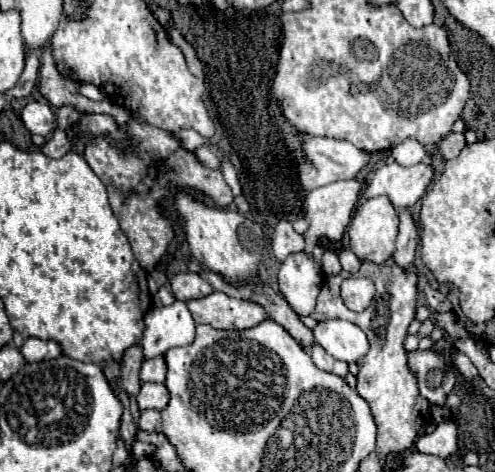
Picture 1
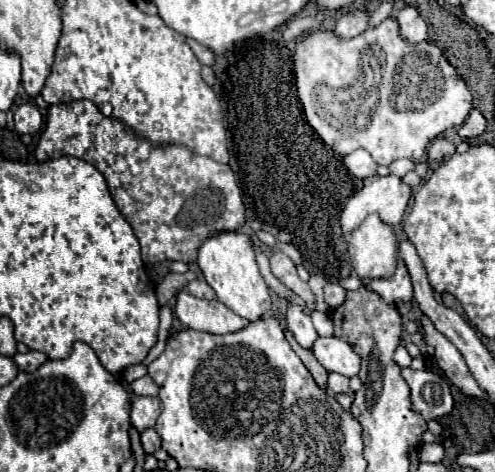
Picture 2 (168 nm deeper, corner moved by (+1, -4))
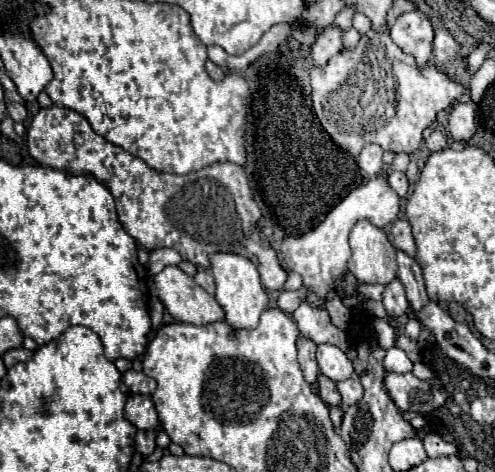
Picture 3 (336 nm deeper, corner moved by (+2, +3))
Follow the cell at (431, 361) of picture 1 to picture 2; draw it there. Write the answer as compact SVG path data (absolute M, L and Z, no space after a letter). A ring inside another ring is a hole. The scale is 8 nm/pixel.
M405 367L403 379L411 387L413 409L419 411L427 421L437 419L453 409L449 383L441 375L427 369L415 371L411 367Z

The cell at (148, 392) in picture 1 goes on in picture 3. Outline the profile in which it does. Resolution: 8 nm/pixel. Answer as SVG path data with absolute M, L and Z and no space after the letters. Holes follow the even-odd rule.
M132 394L128 398L124 408L124 418L138 430L154 430L158 424L158 414L154 410L150 396L140 396L140 394Z

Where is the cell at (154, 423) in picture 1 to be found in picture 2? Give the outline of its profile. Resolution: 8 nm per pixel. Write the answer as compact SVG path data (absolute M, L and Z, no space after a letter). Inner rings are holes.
M149 427L149 429L145 429L145 431L141 433L141 443L143 443L145 453L153 453L155 449L161 447L161 437L157 435L157 431L155 431L153 427Z

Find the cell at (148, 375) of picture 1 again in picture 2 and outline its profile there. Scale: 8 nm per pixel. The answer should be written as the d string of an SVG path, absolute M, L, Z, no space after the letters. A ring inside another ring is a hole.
M145 375L145 377L141 377L141 379L131 383L131 391L135 395L151 395L151 397L155 397L159 393L159 387L157 387L157 383L149 375Z

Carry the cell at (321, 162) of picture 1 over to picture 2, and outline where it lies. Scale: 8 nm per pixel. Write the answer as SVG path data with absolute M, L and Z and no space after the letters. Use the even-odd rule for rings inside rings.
M357 149L349 155L343 157L343 165L347 167L349 173L353 173L359 179L367 179L373 177L377 171L377 163L371 159L371 155L365 149Z

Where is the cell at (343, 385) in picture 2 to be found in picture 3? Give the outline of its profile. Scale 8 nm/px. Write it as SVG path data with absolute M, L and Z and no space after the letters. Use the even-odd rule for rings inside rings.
M344 380L344 382L338 382L336 384L340 396L342 396L342 406L348 408L352 404L356 404L356 400L360 400L360 396L364 394L364 388L360 382L354 382L354 380Z

